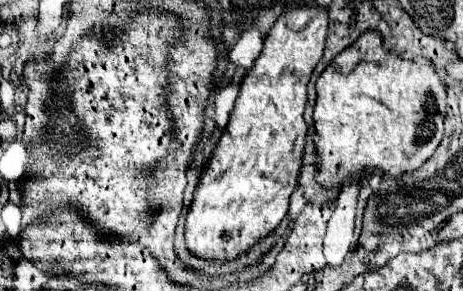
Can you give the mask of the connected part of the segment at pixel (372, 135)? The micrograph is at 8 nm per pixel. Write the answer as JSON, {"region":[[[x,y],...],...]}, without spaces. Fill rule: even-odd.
{"region":[[[365,33],[353,49],[331,61],[315,87],[315,167],[317,181],[325,189],[341,189],[349,177],[375,171],[389,177],[411,173],[435,153],[443,137],[447,91],[435,67],[389,53],[377,33]]]}

